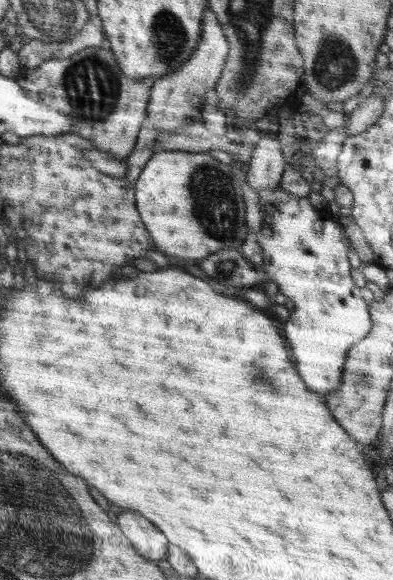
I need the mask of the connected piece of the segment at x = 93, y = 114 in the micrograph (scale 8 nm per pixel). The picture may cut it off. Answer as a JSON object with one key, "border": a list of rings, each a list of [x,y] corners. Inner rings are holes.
{"border":[[[106,45],[79,50],[68,58],[53,58],[31,71],[21,70],[20,88],[48,108],[62,111],[72,120],[73,132],[90,139],[99,151],[126,160],[133,151],[147,118],[151,86],[155,78],[132,82],[121,72],[114,53]]]}

